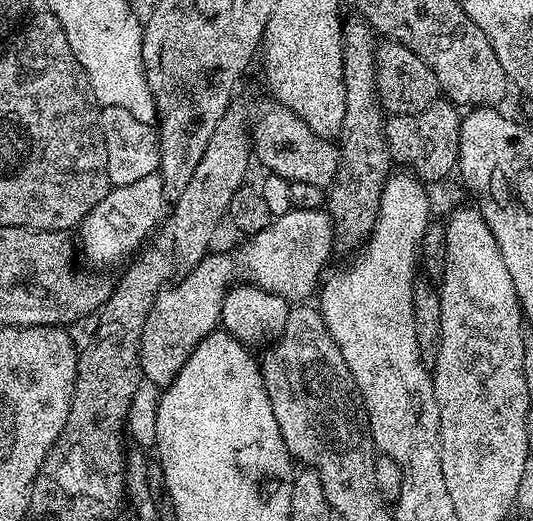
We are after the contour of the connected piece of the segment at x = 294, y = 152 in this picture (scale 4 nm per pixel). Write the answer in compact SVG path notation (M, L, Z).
M270 106L259 116L259 121L254 121L249 132L249 140L253 145L253 156L256 161L264 164L268 173L275 173L290 182L309 182L309 186L327 190L335 183L335 175L338 172L339 150L330 139L319 137L297 116L293 110Z

